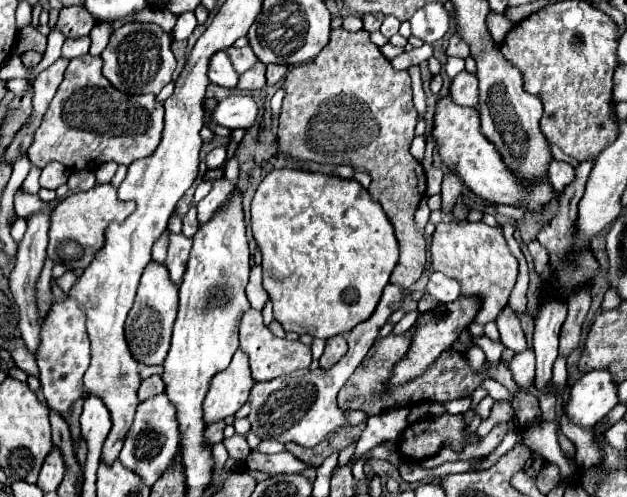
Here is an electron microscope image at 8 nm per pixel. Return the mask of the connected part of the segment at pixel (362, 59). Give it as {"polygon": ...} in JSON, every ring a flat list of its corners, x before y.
{"polygon":[[340,27,332,31,328,45,324,47,324,51,320,51,320,55,316,55,316,59,304,65,296,65,286,73,282,87,284,101,278,125,280,149,296,159,330,165,350,163,354,169,364,169,366,173,370,173,372,183,368,187,368,193,382,205,382,209,390,217,400,245,400,259,396,269,392,271,390,283,410,289,420,279,426,265,426,235,414,225,414,213,426,193,426,175,422,165,408,151,418,121,418,113,412,103,412,79,408,71,396,71,380,53,380,49,370,41,368,31,360,29,356,33,350,33]]}

